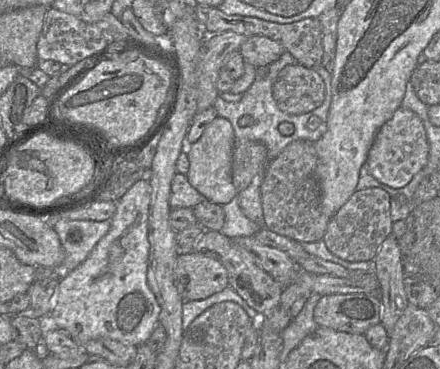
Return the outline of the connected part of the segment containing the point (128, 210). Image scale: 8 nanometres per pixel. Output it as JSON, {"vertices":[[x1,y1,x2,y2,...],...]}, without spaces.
{"vertices":[[148,180,136,182,117,201,108,233,87,259,58,282,49,325,67,333,79,345,110,338,139,346,148,341,159,323,161,308,147,281,150,244,148,240,152,187]]}

